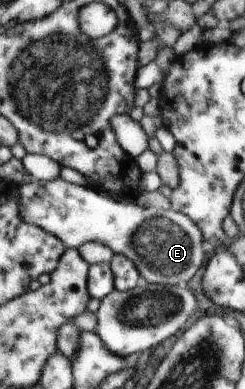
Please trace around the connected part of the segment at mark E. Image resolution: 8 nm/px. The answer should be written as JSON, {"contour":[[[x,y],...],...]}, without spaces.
{"contour":[[[59,178],[18,186],[19,211],[28,224],[35,224],[59,237],[67,248],[80,248],[89,242],[101,242],[114,254],[126,256],[143,276],[147,284],[184,286],[186,281],[198,271],[202,263],[200,239],[203,239],[196,223],[186,215],[169,209],[163,211],[152,207],[138,207],[133,201],[115,201],[106,192],[96,187],[80,186]]]}

